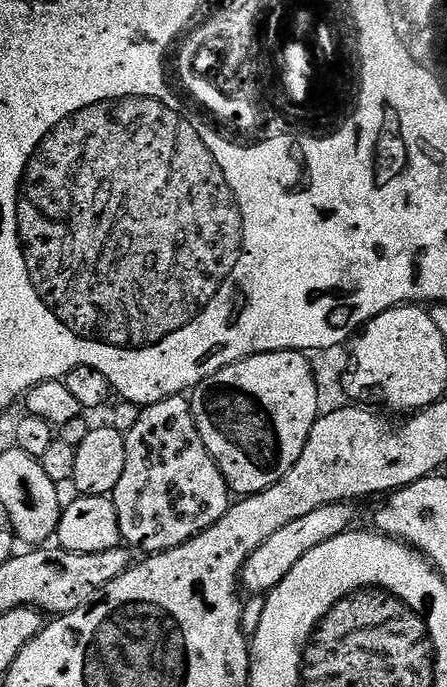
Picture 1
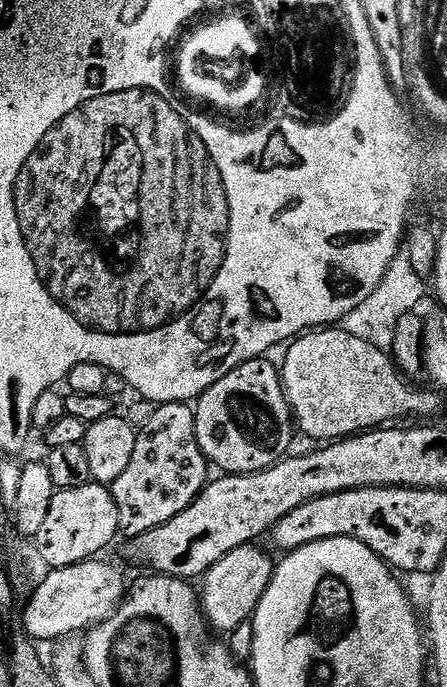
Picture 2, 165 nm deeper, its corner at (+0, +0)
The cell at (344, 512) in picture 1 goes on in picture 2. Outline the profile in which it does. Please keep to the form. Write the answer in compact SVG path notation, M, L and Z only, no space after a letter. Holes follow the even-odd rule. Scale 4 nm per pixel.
M255 543L242 546L238 550L230 550L222 562L202 577L202 585L198 595L200 606L204 609L204 619L208 621L213 629L216 628L220 634L232 632L242 622L251 620L256 615L256 607L262 602L262 594L270 586L273 574L276 573L276 564L262 549L256 548Z

